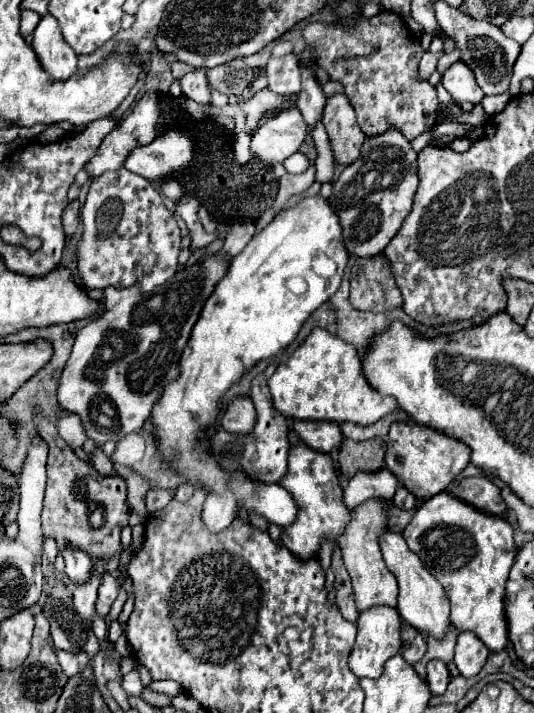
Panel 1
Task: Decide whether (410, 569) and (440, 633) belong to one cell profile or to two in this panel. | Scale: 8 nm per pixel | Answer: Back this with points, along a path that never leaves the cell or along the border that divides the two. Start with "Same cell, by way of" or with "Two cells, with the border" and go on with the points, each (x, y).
Same cell, by way of (438, 620)

